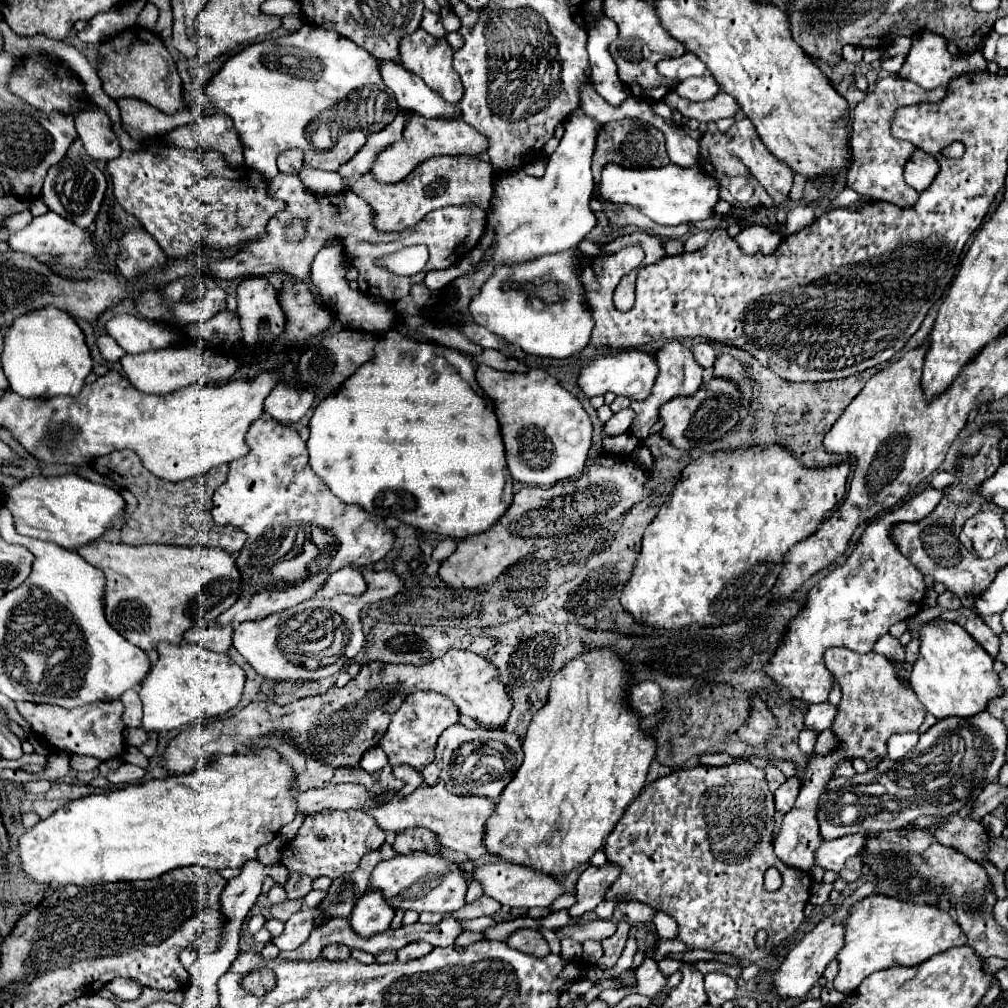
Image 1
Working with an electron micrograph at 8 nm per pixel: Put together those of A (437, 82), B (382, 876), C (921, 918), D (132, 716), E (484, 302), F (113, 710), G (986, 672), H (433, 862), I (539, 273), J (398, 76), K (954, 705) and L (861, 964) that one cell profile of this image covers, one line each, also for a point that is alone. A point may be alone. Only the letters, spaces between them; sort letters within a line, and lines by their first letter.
A
B H
C L
D
E I
F
G K
J

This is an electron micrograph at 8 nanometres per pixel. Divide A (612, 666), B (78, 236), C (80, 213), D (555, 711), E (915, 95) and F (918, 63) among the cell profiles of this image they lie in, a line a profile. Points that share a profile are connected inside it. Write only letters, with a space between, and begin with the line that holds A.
A D
B
C
E
F

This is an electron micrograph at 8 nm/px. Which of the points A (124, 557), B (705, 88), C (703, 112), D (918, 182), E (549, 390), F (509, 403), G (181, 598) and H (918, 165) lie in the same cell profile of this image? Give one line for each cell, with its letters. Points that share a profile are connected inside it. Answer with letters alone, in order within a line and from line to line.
A G
B
C
D H
E F

